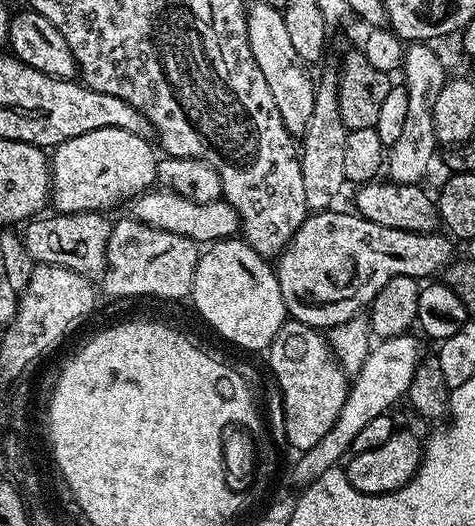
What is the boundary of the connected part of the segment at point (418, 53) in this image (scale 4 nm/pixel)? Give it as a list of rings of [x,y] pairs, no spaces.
[[[414,43],[409,44],[405,48],[404,61],[402,64],[402,76],[404,75],[404,78],[402,78],[402,81],[408,91],[407,116],[400,138],[398,138],[392,146],[389,146],[386,153],[388,170],[390,169],[392,173],[391,178],[399,183],[417,184],[421,182],[422,180],[420,179],[425,175],[436,151],[436,147],[438,148],[438,140],[433,123],[433,107],[438,94],[441,93],[442,87],[445,85],[445,81],[448,78],[448,72],[445,71],[444,65],[435,51],[429,47],[431,46],[426,43]]]

